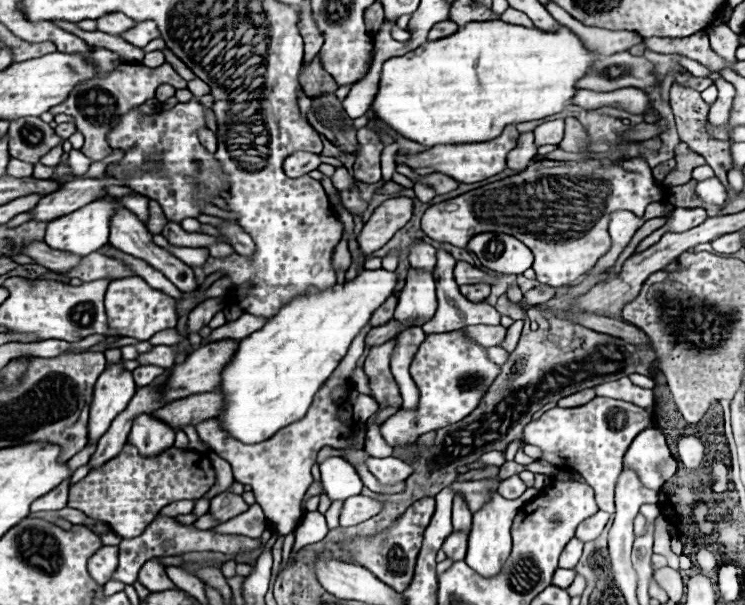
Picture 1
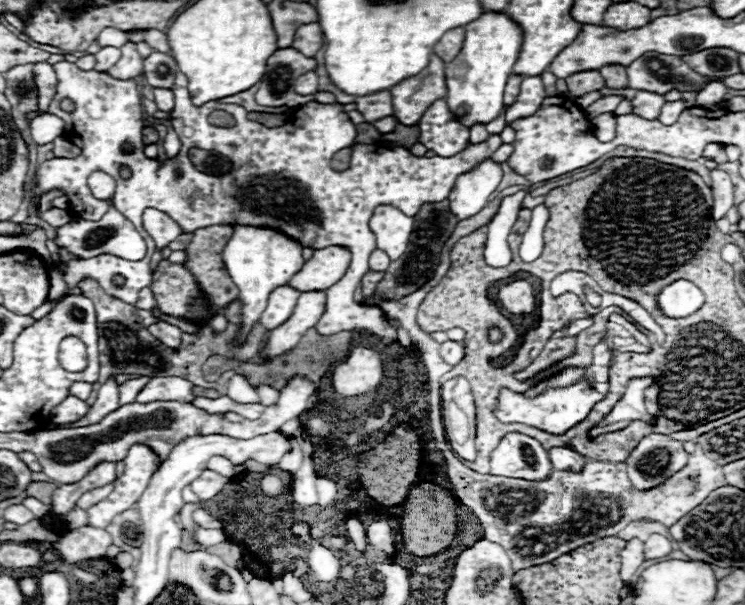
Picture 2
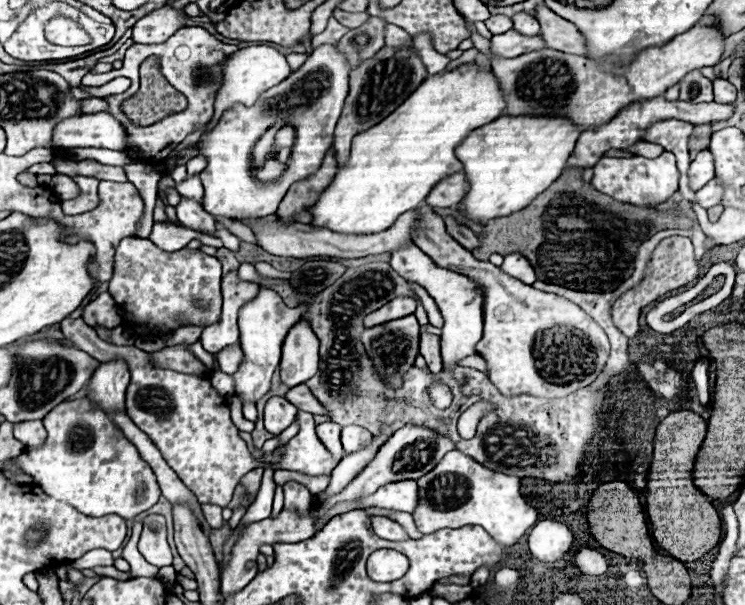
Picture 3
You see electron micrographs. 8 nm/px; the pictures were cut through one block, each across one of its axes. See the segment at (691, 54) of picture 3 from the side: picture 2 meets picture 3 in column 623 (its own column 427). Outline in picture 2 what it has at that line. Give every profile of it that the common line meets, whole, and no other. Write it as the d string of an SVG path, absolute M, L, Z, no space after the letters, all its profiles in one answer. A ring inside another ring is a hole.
M432 54L428 68L420 72L420 76L412 76L412 80L404 80L404 84L396 84L390 90L394 118L404 126L416 126L424 112L440 98L446 96L444 82L444 62Z

